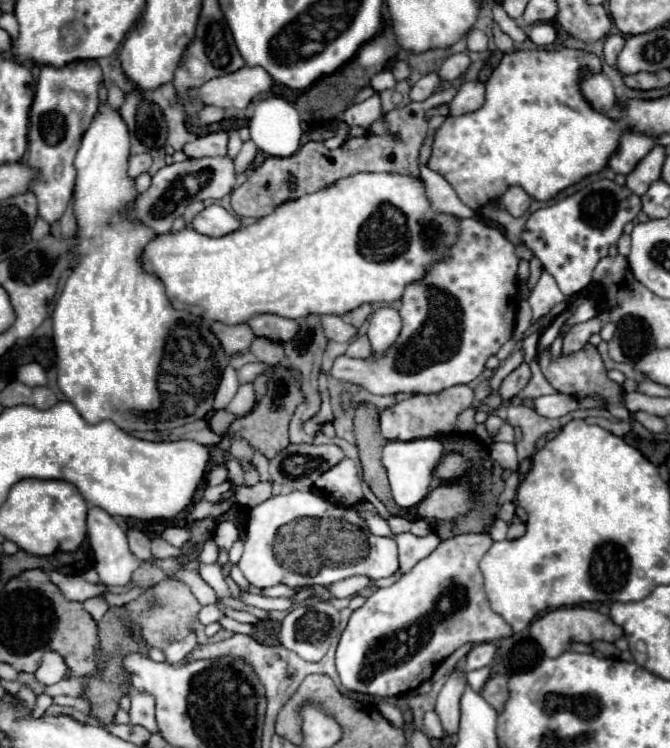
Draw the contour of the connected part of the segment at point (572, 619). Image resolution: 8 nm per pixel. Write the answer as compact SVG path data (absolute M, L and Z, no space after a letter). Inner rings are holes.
M574 606L574 608L558 608L558 610L550 610L548 614L540 616L538 620L532 622L530 626L530 636L542 646L544 650L544 656L548 658L556 658L560 656L562 652L570 650L572 642L584 642L584 644L592 644L596 640L604 640L604 642L616 642L618 638L624 636L624 630L614 624L610 620L610 616L604 616L596 610L590 610L590 608L580 608L580 606Z

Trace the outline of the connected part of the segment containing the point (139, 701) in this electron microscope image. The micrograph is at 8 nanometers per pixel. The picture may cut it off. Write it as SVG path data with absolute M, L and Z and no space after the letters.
M134 692L130 698L132 698L132 708L130 708L132 724L144 726L150 732L156 732L154 698L150 698L150 694L146 694L146 692Z

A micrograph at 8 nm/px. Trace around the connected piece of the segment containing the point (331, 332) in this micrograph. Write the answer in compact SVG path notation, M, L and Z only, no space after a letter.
M320 316L324 334L328 340L336 340L336 342L348 342L352 340L352 336L356 336L356 328L346 324L340 316Z

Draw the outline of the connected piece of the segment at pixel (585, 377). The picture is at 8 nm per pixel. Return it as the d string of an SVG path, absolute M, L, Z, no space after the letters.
M586 344L580 352L572 354L572 356L560 356L556 362L550 360L548 352L540 354L538 356L538 362L540 362L540 368L542 368L542 374L544 378L550 382L550 386L560 392L560 394L568 394L568 396L574 396L574 398L590 398L590 396L598 396L602 398L604 402L608 402L608 412L618 418L618 420L630 420L630 412L626 410L626 404L622 402L622 394L624 394L624 388L616 382L612 382L606 374L606 368L602 364L602 358L596 350L596 346L592 344Z

